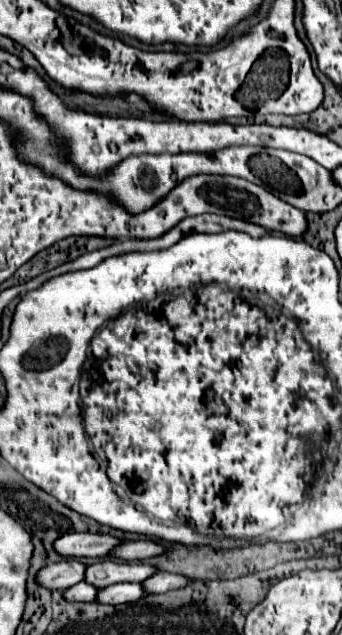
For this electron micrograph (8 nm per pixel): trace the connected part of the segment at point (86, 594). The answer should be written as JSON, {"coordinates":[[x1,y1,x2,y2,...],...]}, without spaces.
{"coordinates":[[78,582,72,588,64,592,66,600,78,600,78,602,96,602,98,598,98,588,94,588,88,582]]}

